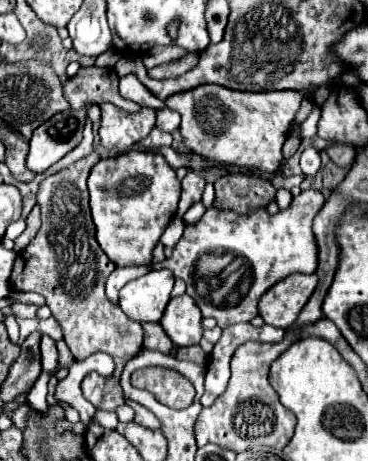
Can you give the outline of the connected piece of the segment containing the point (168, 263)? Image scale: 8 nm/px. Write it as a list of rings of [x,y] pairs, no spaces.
[[[316,188],[302,190],[300,196],[296,196],[288,210],[280,210],[276,216],[270,216],[264,208],[254,210],[246,216],[238,216],[232,210],[216,210],[208,208],[206,214],[196,222],[186,226],[182,238],[174,246],[174,252],[170,258],[160,262],[162,268],[172,270],[176,278],[182,278],[188,286],[188,294],[194,298],[194,302],[200,306],[202,316],[216,318],[220,328],[228,328],[238,322],[250,322],[258,316],[258,300],[260,296],[272,288],[276,282],[290,274],[314,274],[318,266],[318,244],[314,244],[314,232],[312,232],[312,220],[320,212],[324,204],[324,196]]]

